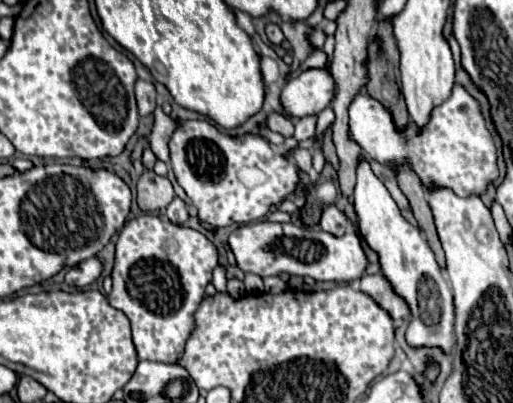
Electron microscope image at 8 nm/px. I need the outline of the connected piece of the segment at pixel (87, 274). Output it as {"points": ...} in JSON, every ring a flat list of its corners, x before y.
{"points":[[93,256,93,258,69,268,65,274,65,282,71,286,89,286,101,276,101,272,103,272,103,262,97,256]]}

